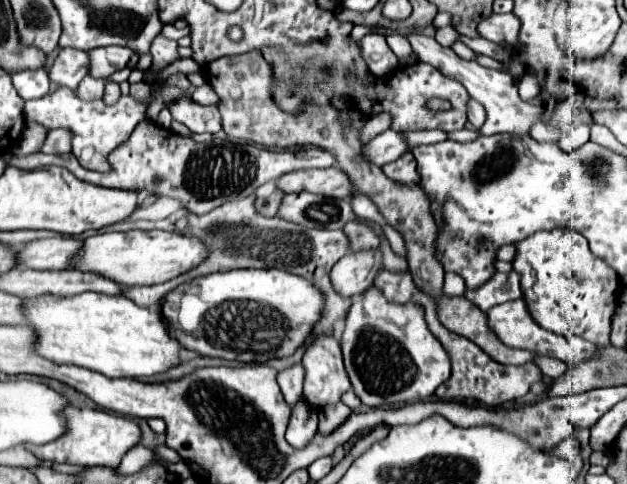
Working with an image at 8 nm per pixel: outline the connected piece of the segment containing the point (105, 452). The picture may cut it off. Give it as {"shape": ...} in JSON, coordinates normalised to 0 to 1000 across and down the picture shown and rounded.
{"shape":[[[104,841],[100,866],[107,874],[107,890],[88,907],[85,915],[72,919],[49,919],[37,915],[37,924],[53,936],[59,948],[85,952],[85,957],[113,957],[113,961],[171,961],[171,965],[190,965],[193,944],[215,919],[222,919],[225,890],[222,882],[190,857],[161,849],[161,845],[123,845],[123,841]]]}

